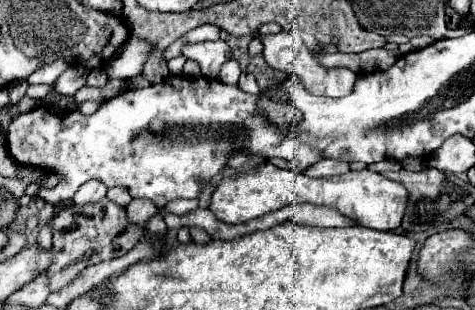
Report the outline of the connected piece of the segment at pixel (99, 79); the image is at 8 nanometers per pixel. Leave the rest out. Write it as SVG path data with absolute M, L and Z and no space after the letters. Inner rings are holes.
M104 69L90 71L90 75L88 75L88 85L90 87L104 87L106 83L108 83L108 75L104 73Z

